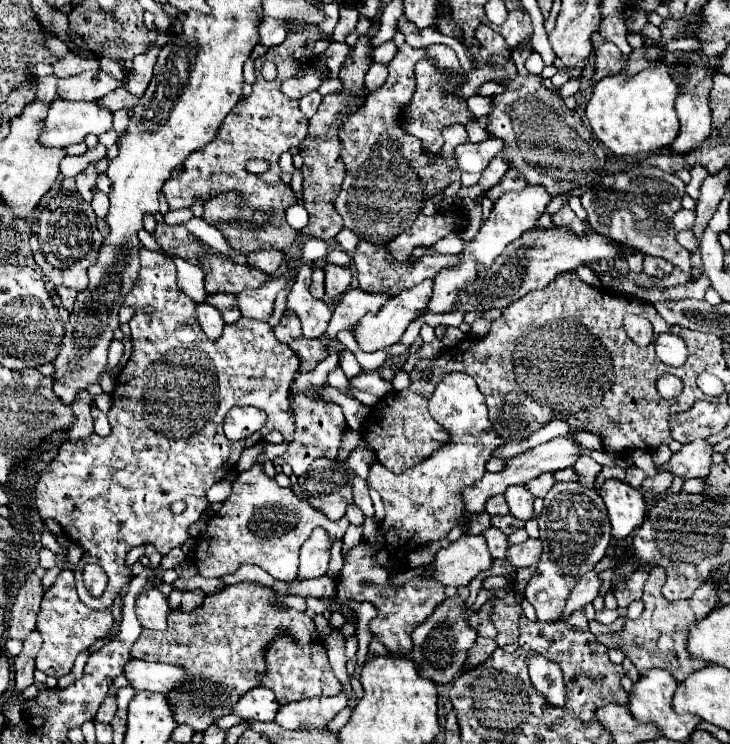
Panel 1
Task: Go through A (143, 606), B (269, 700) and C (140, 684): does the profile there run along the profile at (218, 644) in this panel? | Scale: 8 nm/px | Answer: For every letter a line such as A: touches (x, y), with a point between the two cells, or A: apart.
A: touches (159, 630)
B: touches (242, 696)
C: touches (167, 664)

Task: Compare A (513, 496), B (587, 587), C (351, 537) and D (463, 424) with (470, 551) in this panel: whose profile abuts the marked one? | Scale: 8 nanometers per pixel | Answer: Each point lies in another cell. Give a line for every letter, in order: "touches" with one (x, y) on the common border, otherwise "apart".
A: apart
B: apart
C: apart
D: touches (434, 581)

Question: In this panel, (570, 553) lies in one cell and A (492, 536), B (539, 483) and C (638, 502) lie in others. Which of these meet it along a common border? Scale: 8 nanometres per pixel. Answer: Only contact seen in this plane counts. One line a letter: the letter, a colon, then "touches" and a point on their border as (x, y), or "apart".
A: apart
B: touches (548, 490)
C: touches (606, 511)

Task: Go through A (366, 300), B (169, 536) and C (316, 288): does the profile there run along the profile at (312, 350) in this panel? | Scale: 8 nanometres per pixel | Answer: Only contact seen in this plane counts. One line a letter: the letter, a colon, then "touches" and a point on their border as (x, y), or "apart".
A: touches (323, 344)
B: touches (297, 357)
C: apart

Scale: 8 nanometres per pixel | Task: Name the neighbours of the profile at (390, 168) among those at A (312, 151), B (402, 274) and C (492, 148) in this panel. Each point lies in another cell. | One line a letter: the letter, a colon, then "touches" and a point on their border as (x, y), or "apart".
A: touches (343, 179)
B: touches (371, 239)
C: touches (456, 160)

